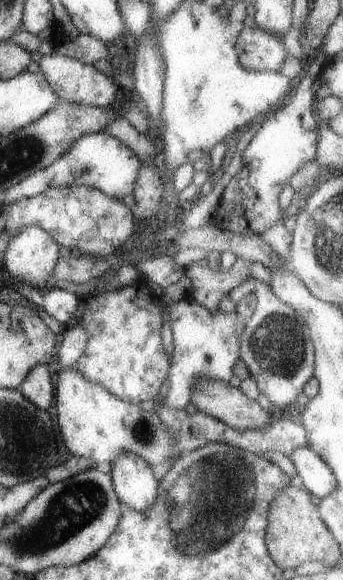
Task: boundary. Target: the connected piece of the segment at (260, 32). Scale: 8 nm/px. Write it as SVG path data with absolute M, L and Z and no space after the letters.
M243 26L234 43L234 55L247 70L278 71L287 58L282 37L275 36L259 26Z

